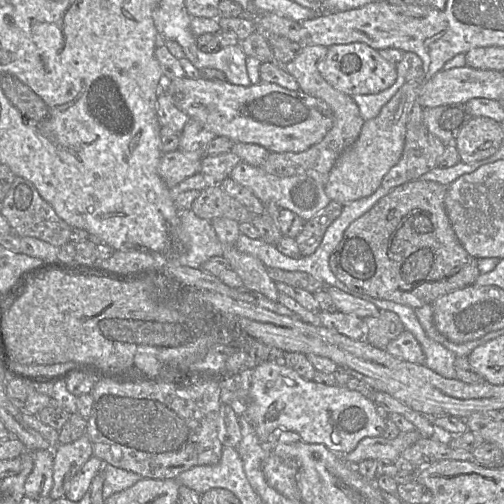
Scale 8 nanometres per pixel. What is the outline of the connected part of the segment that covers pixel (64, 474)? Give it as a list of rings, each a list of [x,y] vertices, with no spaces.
[[[86,432],[71,443],[53,448],[53,487],[49,494],[52,500],[65,497],[72,478],[92,455],[92,445]]]

